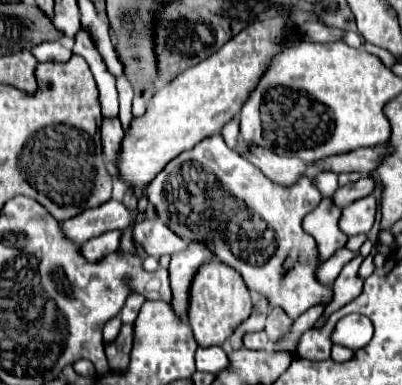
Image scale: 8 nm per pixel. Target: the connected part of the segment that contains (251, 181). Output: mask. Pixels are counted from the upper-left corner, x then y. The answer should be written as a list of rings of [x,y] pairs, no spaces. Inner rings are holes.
[[[214,134],[204,138],[192,150],[186,150],[170,160],[170,164],[150,182],[146,194],[150,204],[156,204],[156,212],[160,212],[158,218],[164,220],[172,232],[176,232],[186,242],[208,242],[216,252],[216,258],[234,268],[250,290],[266,296],[272,306],[284,308],[292,320],[316,304],[326,306],[332,302],[332,286],[326,286],[316,278],[316,270],[322,264],[316,242],[302,230],[302,218],[322,200],[322,194],[312,184],[312,178],[304,176],[292,188],[280,188],[276,182],[268,180],[254,164],[250,164],[238,152],[230,150],[220,134]],[[290,254],[296,254],[296,268],[284,272],[282,266]]]

